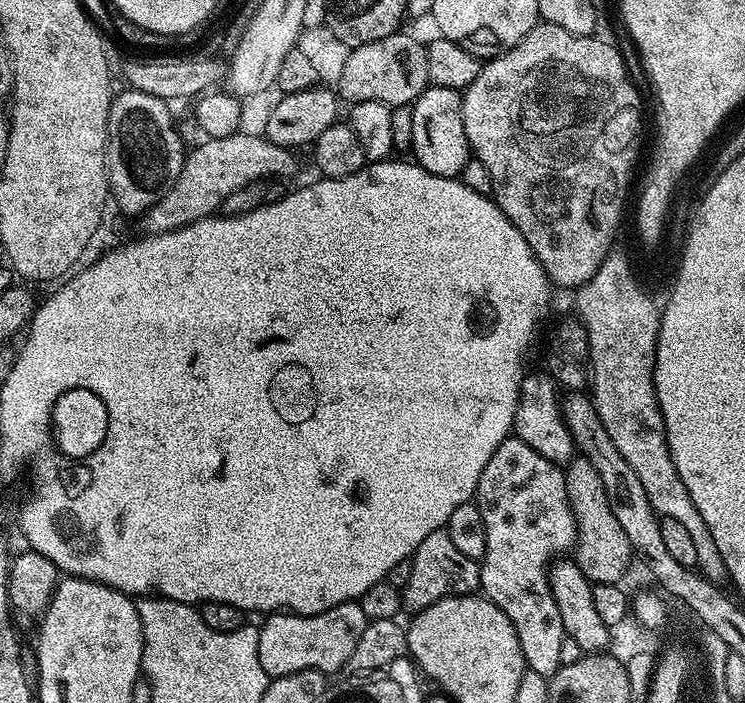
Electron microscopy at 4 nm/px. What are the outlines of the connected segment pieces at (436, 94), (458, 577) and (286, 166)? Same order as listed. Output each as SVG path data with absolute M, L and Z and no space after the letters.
M429 86L411 105L414 118L414 138L411 155L430 174L459 177L470 158L466 126L464 125L464 101L454 88Z
M446 530L430 534L410 559L410 582L406 582L402 590L402 604L407 611L409 608L409 613L421 612L426 606L448 596L467 596L480 588L479 563L466 558L466 554L462 554L462 550L450 542L450 534Z
M247 130L236 132L232 136L226 138L211 138L203 141L196 149L189 151L184 158L182 166L182 174L178 174L178 182L174 182L174 186L170 186L170 190L160 201L149 208L146 213L146 219L153 225L151 226L158 232L169 232L175 228L181 228L184 224L193 224L196 220L204 220L208 216L219 213L223 209L226 198L230 198L230 194L234 194L234 190L242 190L248 184L255 184L263 181L263 176L272 176L268 178L288 178L292 171L296 168L296 160L289 149L278 146L274 142L270 142L263 135L251 136Z

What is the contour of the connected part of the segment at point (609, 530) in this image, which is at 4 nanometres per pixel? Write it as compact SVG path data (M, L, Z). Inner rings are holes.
M576 458L567 465L564 485L568 491L568 505L576 523L574 559L577 566L593 584L620 584L629 564L634 560L634 551L626 538L626 531L622 530L617 515L610 508L602 478L588 460Z

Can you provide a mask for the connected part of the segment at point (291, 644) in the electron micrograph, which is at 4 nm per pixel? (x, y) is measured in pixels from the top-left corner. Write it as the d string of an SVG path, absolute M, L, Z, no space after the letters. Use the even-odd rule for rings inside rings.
M359 602L339 604L322 614L298 616L295 614L272 614L265 624L259 625L258 662L269 678L294 674L302 670L314 670L331 674L347 665L368 619Z

